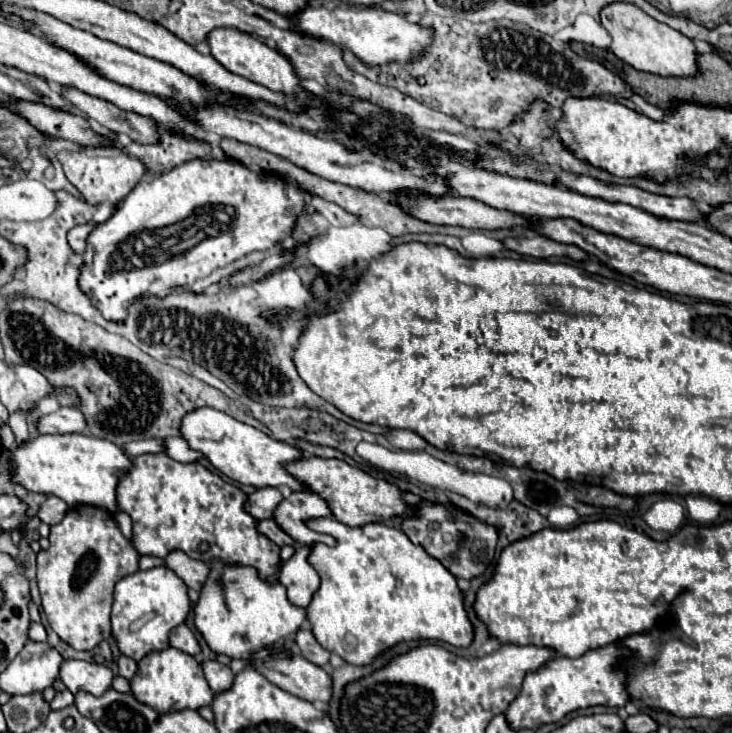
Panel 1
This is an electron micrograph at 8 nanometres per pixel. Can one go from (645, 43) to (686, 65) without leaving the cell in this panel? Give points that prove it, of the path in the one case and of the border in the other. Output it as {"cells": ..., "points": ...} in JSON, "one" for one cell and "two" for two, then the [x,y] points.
{"cells":"one","points":[[665,60]]}

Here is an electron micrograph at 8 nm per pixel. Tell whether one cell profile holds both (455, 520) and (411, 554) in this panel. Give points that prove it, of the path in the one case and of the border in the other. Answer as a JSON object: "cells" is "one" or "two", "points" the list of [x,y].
{"cells":"two","points":[[396,525],[404,531],[412,543],[424,548],[424,551],[429,556],[440,561],[457,578]]}

